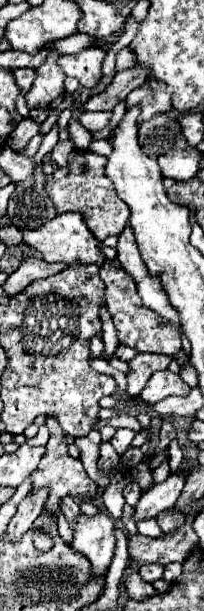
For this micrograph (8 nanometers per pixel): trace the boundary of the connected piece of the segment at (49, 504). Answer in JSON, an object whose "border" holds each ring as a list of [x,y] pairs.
{"border":[[[48,416],[48,418],[46,418],[46,426],[50,428],[50,440],[48,440],[48,444],[46,444],[46,452],[44,452],[44,456],[42,456],[42,460],[40,460],[40,464],[38,464],[38,468],[30,474],[30,480],[32,480],[32,490],[30,490],[30,492],[40,490],[40,488],[48,488],[48,500],[46,500],[42,512],[52,514],[52,518],[56,520],[56,514],[58,514],[58,510],[60,510],[60,502],[62,502],[64,496],[72,496],[72,498],[78,496],[78,500],[92,500],[92,498],[96,498],[96,496],[100,494],[100,488],[98,488],[98,484],[86,474],[86,470],[84,470],[84,466],[82,466],[82,460],[72,458],[72,456],[68,454],[68,446],[66,446],[66,442],[64,442],[64,432],[62,432],[58,420],[54,420],[54,416]]]}

